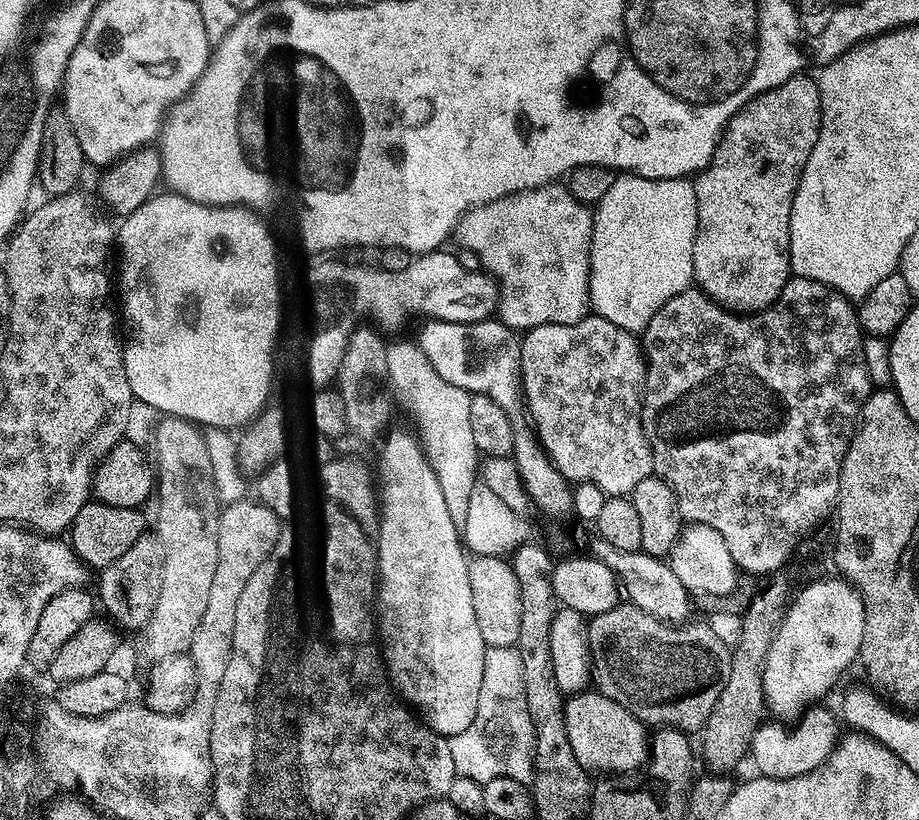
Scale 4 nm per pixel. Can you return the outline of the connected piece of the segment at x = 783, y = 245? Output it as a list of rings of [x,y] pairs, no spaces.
[[[808,74],[791,76],[782,86],[774,86],[762,94],[758,94],[724,128],[724,135],[720,137],[720,145],[708,166],[695,177],[696,197],[698,198],[698,230],[694,238],[694,270],[692,275],[695,283],[711,296],[717,303],[726,308],[742,313],[751,314],[769,308],[782,294],[786,282],[793,275],[790,262],[790,210],[794,206],[794,194],[798,190],[798,182],[802,178],[802,170],[806,166],[806,158],[810,158],[810,150],[814,150],[814,142],[818,142],[820,133],[820,95],[815,79]]]

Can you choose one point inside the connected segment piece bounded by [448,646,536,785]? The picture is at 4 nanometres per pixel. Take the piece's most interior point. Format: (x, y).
(483, 751)

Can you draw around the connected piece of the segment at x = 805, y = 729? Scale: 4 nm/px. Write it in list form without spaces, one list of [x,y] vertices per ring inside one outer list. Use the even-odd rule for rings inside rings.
[[[812,706],[799,713],[798,719],[787,728],[784,722],[765,722],[754,734],[752,739],[752,751],[750,760],[756,763],[756,772],[762,776],[769,776],[775,780],[785,780],[786,778],[798,778],[802,774],[810,774],[816,768],[820,768],[833,751],[835,751],[838,741],[841,739],[841,721],[837,713],[824,706]]]

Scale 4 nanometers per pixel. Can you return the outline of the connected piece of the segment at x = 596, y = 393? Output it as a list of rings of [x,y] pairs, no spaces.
[[[595,314],[583,316],[578,322],[573,324],[543,324],[527,329],[523,333],[520,341],[520,377],[524,383],[524,402],[530,423],[540,440],[540,445],[544,448],[544,455],[549,456],[552,464],[564,477],[577,485],[593,484],[598,486],[605,497],[628,496],[642,482],[642,478],[653,475],[652,467],[652,447],[644,433],[642,418],[640,417],[640,405],[642,403],[642,393],[644,391],[644,373],[646,371],[646,361],[642,351],[642,344],[633,333],[622,330],[614,326],[614,322],[606,322],[606,318]]]

